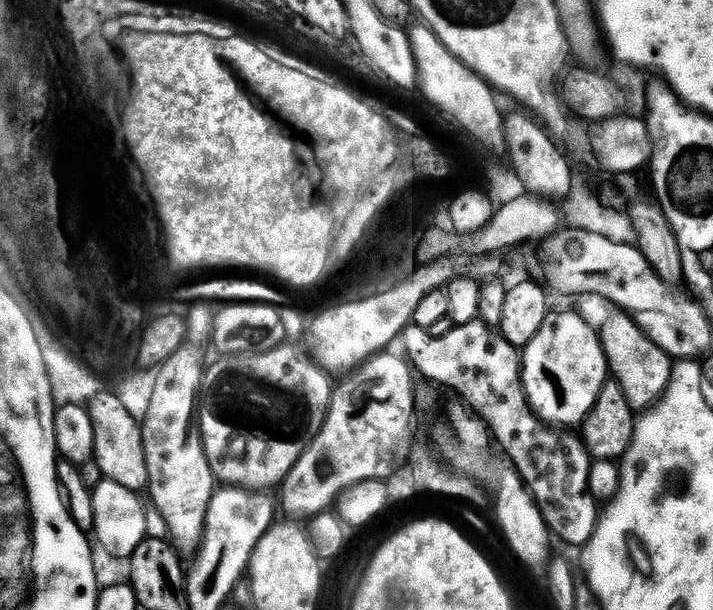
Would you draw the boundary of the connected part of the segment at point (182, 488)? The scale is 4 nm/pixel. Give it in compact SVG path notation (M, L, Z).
M201 439L196 443L196 472L184 472L184 476L176 476L176 484L156 484L156 488L146 489L157 514L164 519L164 524L168 527L167 535L172 547L181 557L192 558L200 552L207 526L207 510L217 488L218 481L212 475L211 464L204 452L204 442Z

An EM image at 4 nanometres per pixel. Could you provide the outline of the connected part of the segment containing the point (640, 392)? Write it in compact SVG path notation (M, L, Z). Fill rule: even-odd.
M612 312L606 324L598 330L598 335L609 373L626 394L632 408L642 412L655 405L672 379L674 364L668 353L649 339L645 329L629 313Z

